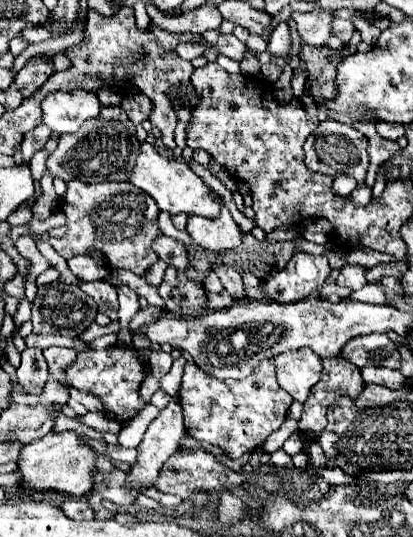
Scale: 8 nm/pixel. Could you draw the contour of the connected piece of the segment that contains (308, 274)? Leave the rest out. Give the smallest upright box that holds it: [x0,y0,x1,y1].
[263,253,331,303]

